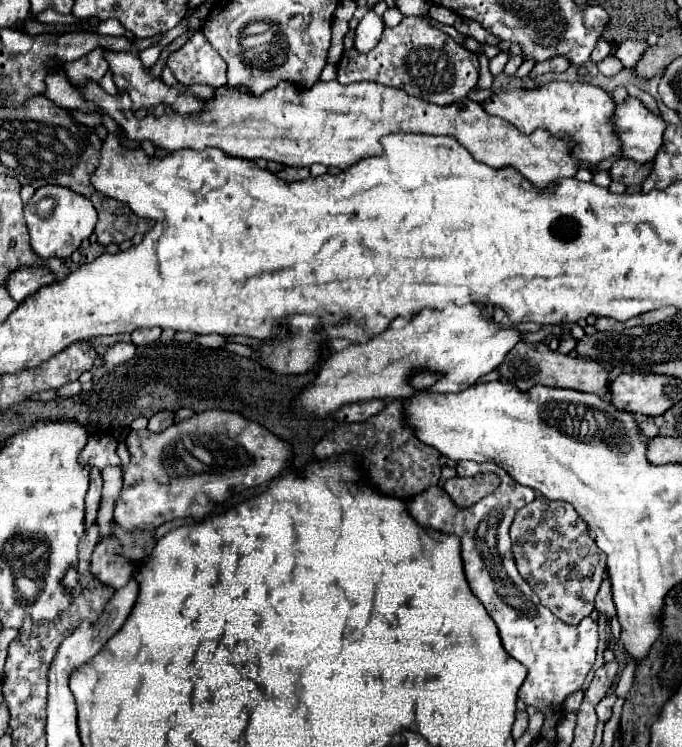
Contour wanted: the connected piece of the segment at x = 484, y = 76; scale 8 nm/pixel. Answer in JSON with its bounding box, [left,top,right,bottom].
[476,56,492,90]

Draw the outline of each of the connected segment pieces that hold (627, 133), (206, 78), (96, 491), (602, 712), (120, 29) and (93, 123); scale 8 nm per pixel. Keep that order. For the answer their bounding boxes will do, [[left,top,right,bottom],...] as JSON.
[[616,98,666,164],[168,32,226,88],[84,468,102,528],[596,694,616,720],[96,18,126,36],[70,110,102,128]]

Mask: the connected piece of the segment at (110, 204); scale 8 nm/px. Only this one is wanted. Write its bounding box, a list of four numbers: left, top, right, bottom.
[90,192,154,246]

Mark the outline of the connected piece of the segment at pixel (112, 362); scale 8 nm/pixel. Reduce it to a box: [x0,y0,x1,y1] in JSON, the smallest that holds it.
[102,342,136,372]

